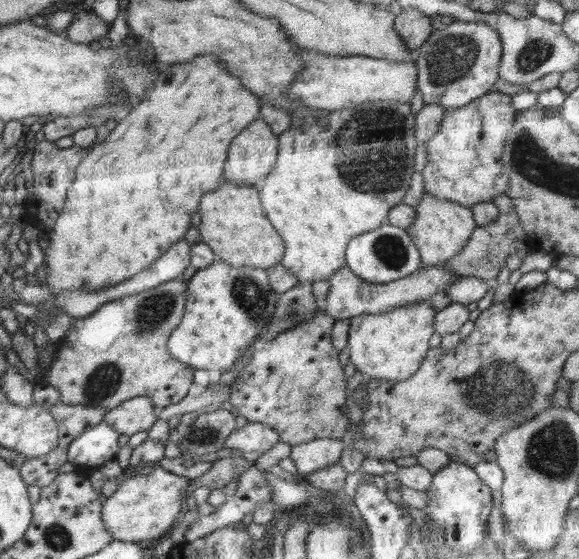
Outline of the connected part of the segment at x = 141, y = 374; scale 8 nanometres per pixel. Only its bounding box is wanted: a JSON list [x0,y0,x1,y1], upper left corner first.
[42,278,195,411]

